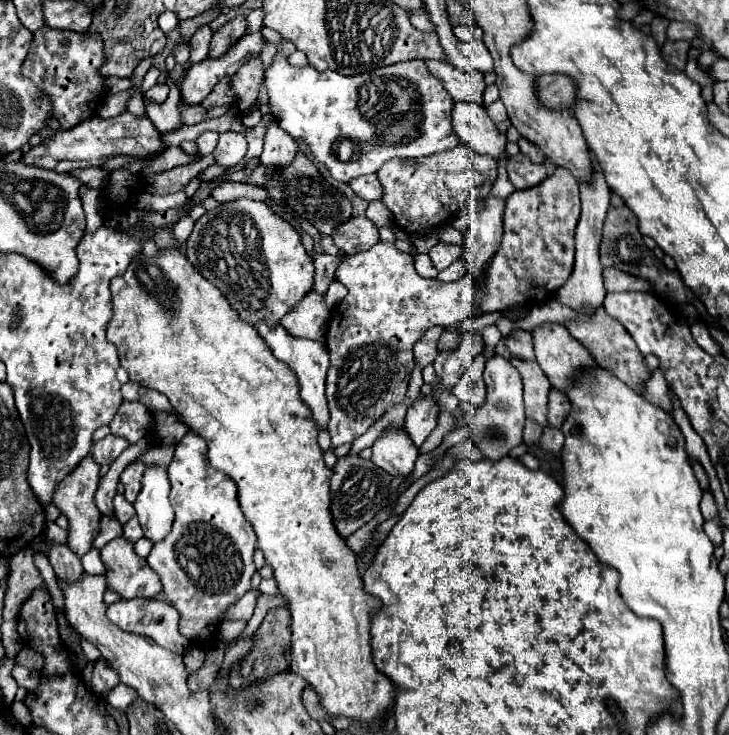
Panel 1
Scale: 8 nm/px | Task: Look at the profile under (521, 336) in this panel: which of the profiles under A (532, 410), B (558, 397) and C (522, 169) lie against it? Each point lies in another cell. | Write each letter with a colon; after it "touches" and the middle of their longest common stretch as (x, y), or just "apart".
A: touches (520, 358)
B: apart
C: apart

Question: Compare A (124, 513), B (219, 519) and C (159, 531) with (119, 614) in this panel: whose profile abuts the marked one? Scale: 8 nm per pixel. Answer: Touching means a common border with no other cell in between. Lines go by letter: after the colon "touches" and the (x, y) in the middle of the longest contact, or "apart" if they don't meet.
A: apart
B: touches (178, 620)
C: apart

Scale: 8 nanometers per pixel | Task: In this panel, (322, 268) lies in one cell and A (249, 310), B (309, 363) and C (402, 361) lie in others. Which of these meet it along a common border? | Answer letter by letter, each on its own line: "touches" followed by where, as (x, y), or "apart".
A: touches (314, 274)
B: apart
C: touches (336, 268)

